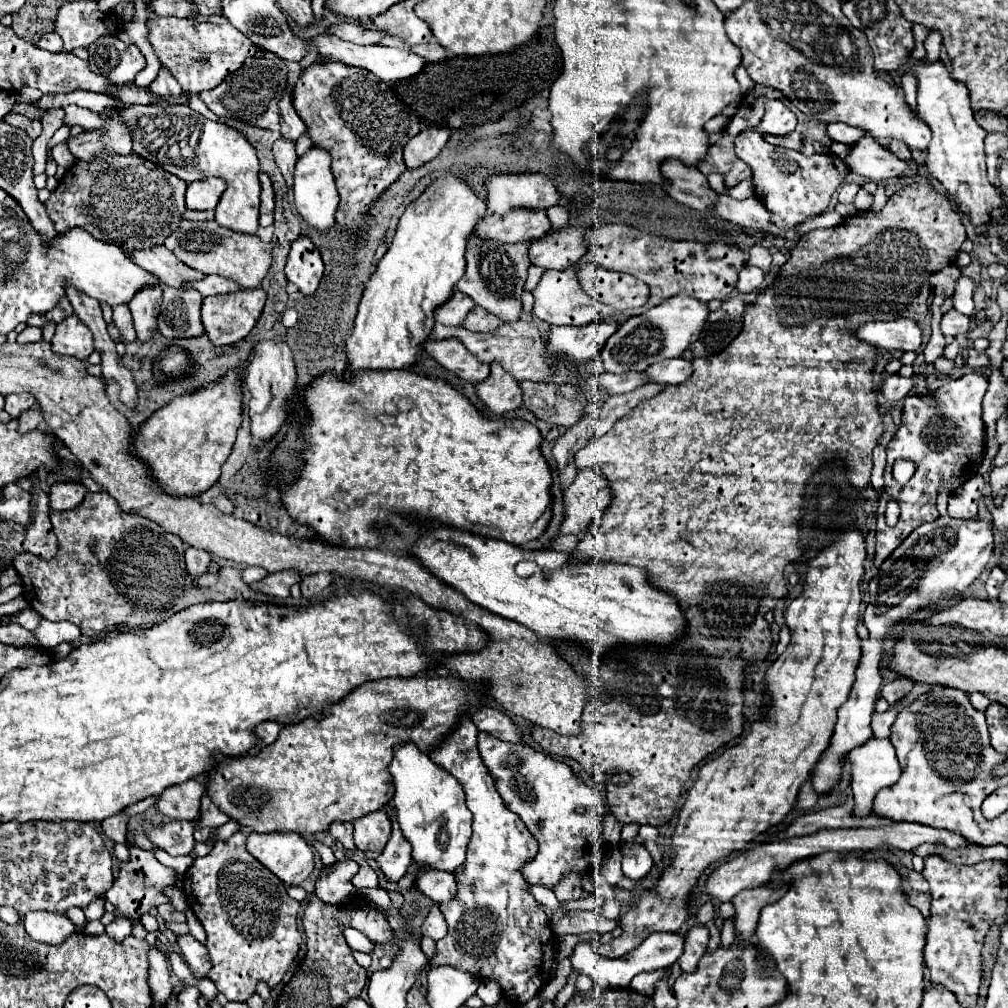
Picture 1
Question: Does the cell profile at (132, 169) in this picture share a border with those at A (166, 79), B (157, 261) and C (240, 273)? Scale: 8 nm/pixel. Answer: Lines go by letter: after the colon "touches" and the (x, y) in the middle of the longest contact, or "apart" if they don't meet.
A: apart
B: touches (146, 247)
C: touches (172, 231)

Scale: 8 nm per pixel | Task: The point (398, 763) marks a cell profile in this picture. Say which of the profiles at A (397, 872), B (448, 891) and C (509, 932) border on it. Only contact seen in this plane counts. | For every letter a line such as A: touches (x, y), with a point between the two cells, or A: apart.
A: touches (401, 833)
B: touches (439, 869)
C: touches (465, 803)

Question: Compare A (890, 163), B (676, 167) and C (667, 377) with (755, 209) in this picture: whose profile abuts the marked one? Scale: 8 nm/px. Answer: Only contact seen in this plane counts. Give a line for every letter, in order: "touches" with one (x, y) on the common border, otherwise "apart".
A: apart
B: touches (716, 203)
C: apart

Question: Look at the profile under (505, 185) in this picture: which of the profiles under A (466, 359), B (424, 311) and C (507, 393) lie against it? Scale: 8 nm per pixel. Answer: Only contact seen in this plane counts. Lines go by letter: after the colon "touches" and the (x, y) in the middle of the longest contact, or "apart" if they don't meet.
A: apart
B: touches (486, 204)
C: apart

